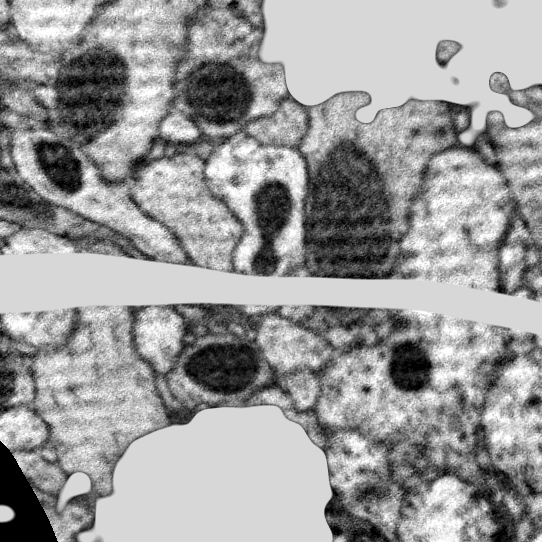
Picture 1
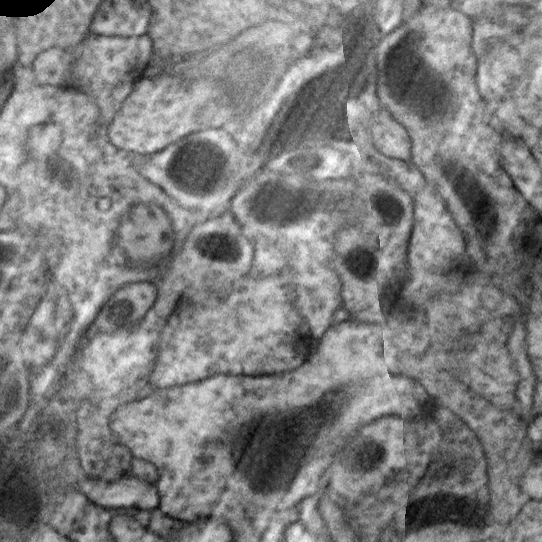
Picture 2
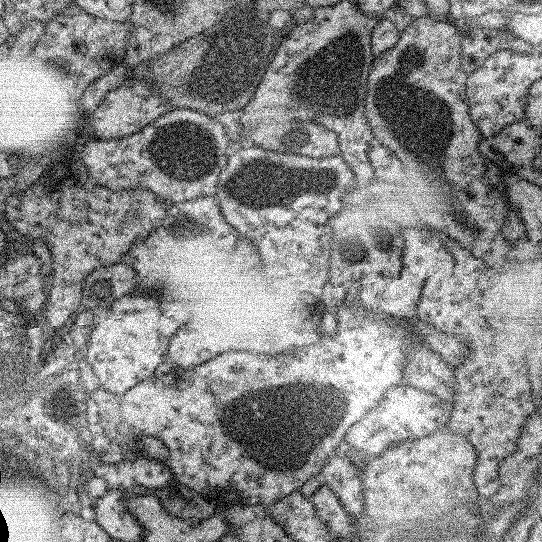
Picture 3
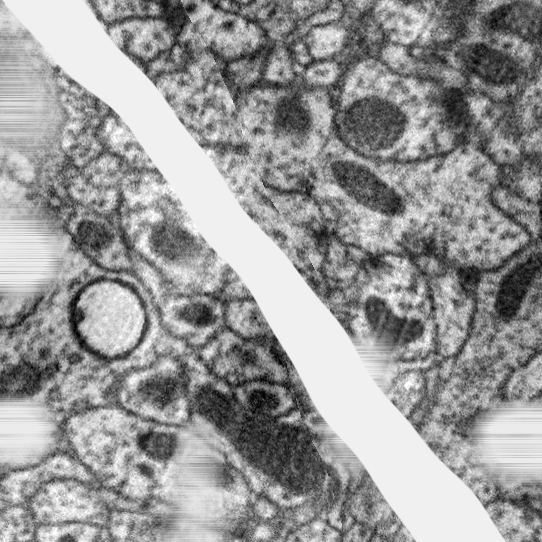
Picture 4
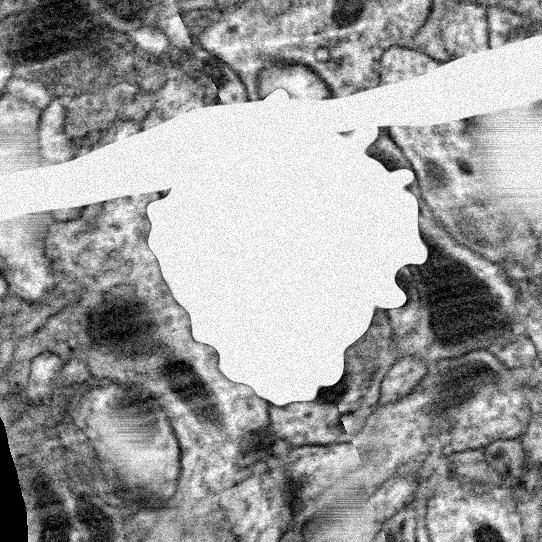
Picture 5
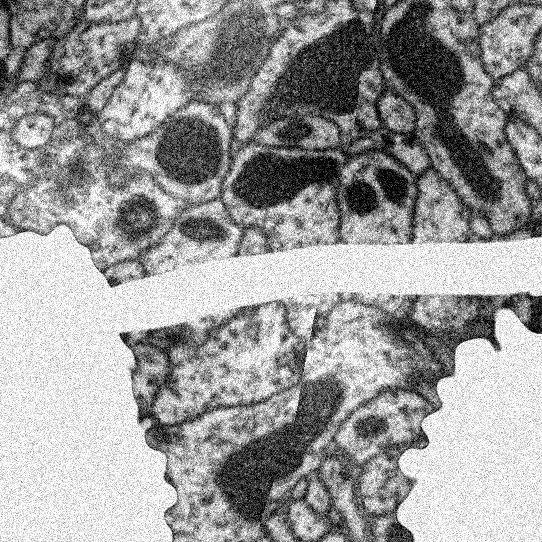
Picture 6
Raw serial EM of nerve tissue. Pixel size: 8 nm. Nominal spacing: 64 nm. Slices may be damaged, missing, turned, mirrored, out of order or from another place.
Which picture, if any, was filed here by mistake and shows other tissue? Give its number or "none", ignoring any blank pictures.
1

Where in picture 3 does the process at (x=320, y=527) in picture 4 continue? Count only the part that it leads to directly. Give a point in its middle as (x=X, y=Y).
(x=374, y=0)

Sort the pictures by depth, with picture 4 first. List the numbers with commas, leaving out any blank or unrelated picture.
4, 5, 2, 6, 3

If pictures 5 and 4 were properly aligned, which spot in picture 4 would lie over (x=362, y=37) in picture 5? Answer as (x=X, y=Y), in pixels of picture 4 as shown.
(x=49, y=394)

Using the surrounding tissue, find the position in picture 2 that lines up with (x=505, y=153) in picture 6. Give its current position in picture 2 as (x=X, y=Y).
(x=502, y=175)

